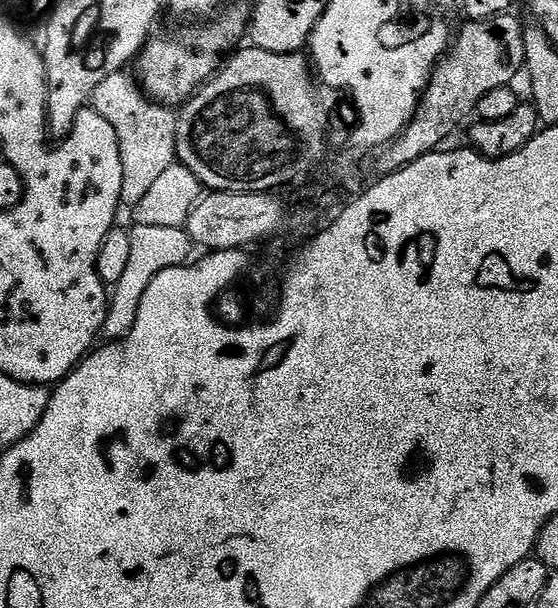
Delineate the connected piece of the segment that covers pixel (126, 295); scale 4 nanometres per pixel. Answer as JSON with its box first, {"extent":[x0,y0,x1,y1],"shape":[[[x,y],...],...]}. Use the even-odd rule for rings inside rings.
{"extent":[102,225,193,341],"shape":[[[135,225],[130,230],[130,260],[121,279],[113,284],[109,293],[109,304],[107,306],[107,318],[103,324],[102,336],[107,341],[117,341],[124,337],[137,323],[137,307],[141,307],[141,299],[145,296],[145,290],[149,283],[161,275],[169,267],[188,264],[192,260],[193,242],[187,234],[186,228],[177,227],[145,227]]]}

